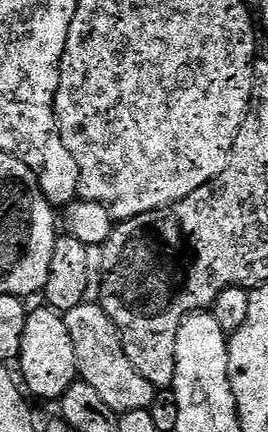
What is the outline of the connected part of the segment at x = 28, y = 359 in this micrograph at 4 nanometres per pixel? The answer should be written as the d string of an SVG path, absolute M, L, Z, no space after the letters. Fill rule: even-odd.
M45 304L39 306L39 310L29 311L28 324L24 328L24 344L20 355L21 377L24 379L25 389L31 395L34 393L38 398L58 400L79 377L76 348L65 317Z

